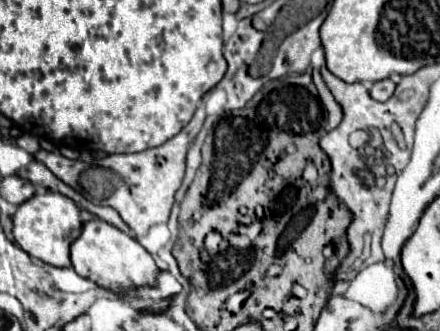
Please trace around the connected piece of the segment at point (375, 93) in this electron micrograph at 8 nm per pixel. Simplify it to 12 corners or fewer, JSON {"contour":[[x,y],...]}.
{"contour":[[391,79],[373,83],[371,97],[387,101],[395,91]]}

